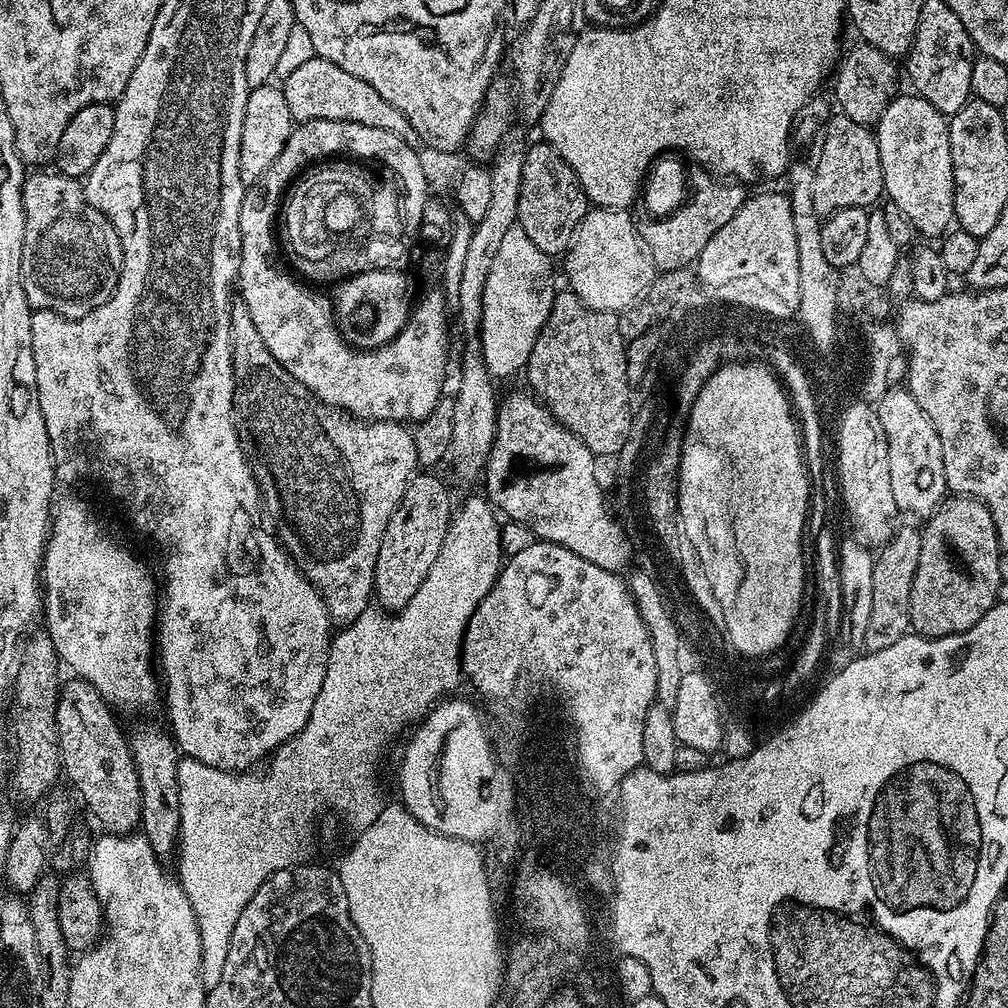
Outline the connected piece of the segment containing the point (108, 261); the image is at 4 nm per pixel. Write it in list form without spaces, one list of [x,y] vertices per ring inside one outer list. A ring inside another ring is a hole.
[[[36,170],[33,174],[24,177],[24,217],[26,218],[26,238],[22,246],[22,290],[26,290],[26,298],[30,302],[30,306],[34,310],[50,310],[57,312],[66,320],[80,320],[86,314],[90,314],[94,310],[98,310],[98,306],[102,306],[114,294],[114,290],[118,286],[118,278],[122,270],[122,246],[118,234],[114,230],[114,226],[108,221],[92,203],[88,200],[88,195],[84,193],[84,185],[79,179],[63,174],[55,174],[44,172],[48,170]]]

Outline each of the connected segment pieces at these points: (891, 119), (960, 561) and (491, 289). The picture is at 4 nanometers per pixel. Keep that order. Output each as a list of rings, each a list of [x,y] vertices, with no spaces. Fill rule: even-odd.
[[[898,94],[888,103],[880,120],[874,125],[874,135],[878,142],[878,154],[882,158],[882,178],[887,199],[911,222],[913,229],[924,236],[943,237],[953,227],[954,210],[954,170],[950,158],[949,117],[944,116],[930,102],[915,94]]]
[[[959,494],[944,499],[927,517],[925,524],[928,525],[923,525],[920,533],[922,554],[918,554],[918,570],[914,574],[914,586],[910,586],[910,628],[913,633],[929,638],[953,636],[970,630],[970,626],[974,626],[974,622],[978,622],[978,618],[982,618],[982,614],[990,611],[1001,599],[998,530],[984,503]]]
[[[518,226],[506,230],[494,266],[490,266],[486,290],[482,290],[480,341],[493,377],[511,377],[527,365],[558,291],[557,285],[552,285],[552,264],[548,255],[530,242],[526,230]]]

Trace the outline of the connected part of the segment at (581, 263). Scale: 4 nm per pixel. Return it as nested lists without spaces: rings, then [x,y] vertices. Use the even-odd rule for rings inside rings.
[[[589,207],[584,213],[582,222],[574,230],[572,240],[568,244],[568,250],[562,257],[564,272],[568,275],[567,287],[574,293],[582,296],[588,304],[596,306],[599,312],[614,312],[621,314],[640,303],[648,289],[655,283],[658,277],[656,263],[652,261],[652,255],[640,236],[637,221],[632,221],[631,211],[622,208],[598,208]]]

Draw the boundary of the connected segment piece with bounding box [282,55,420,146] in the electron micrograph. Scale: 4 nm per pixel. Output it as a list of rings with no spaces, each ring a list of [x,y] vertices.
[[[313,56],[310,62],[298,66],[294,74],[283,77],[282,87],[286,106],[290,106],[293,121],[305,120],[337,120],[338,122],[362,122],[362,126],[378,126],[378,130],[390,130],[390,134],[398,134],[402,142],[416,146],[420,144],[418,134],[410,122],[406,122],[406,114],[398,110],[398,106],[390,106],[370,82],[362,82],[362,78],[354,78],[342,66],[334,66],[334,62]]]

